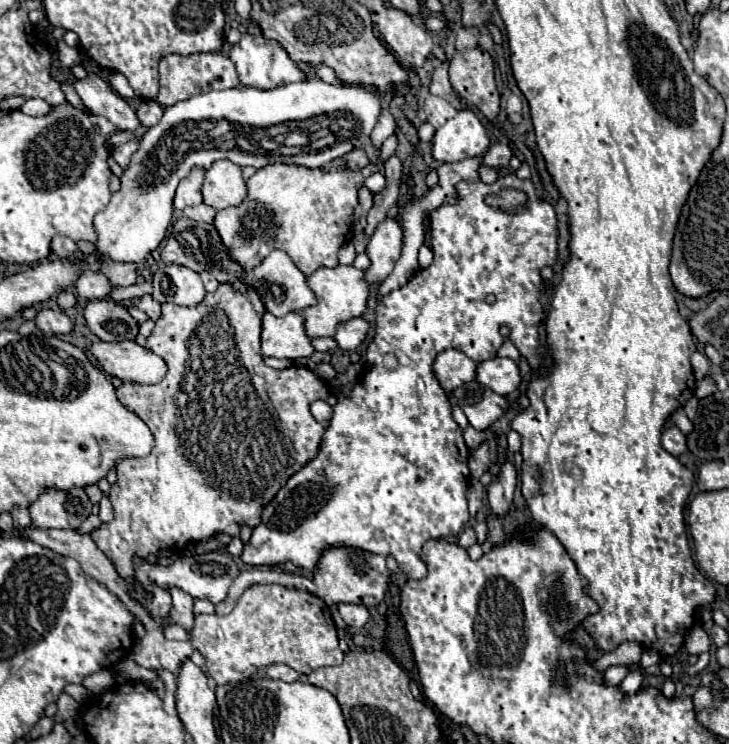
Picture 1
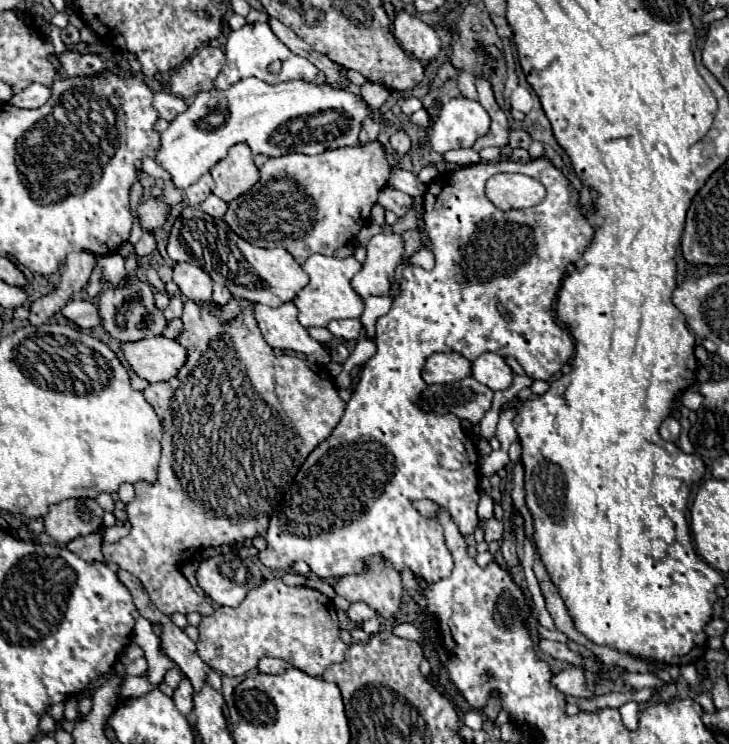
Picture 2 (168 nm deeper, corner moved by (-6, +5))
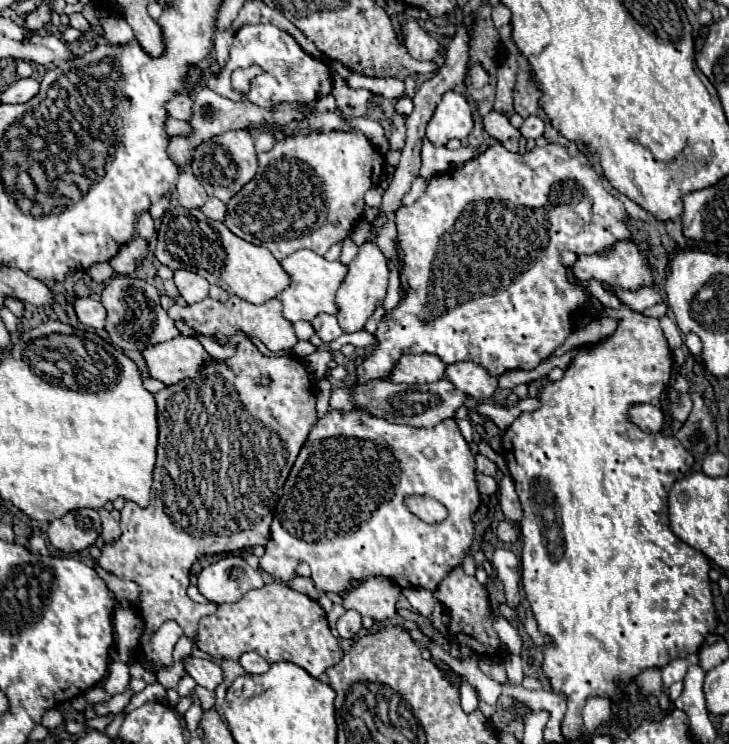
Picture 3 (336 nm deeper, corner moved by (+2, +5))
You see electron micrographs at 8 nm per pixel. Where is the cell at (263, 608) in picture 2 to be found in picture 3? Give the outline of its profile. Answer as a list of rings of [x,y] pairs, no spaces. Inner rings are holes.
[[[276,582],[266,584],[260,590],[250,590],[240,602],[220,604],[214,614],[204,616],[200,620],[196,646],[218,660],[238,660],[244,652],[258,652],[270,664],[282,660],[294,662],[314,678],[342,658],[338,640],[330,634],[320,604],[290,586]]]

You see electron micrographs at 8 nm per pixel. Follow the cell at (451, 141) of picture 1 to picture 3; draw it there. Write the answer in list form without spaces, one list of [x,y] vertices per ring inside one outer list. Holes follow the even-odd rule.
[[[448,90],[444,92],[426,126],[426,136],[428,140],[432,140],[432,144],[444,146],[452,138],[466,138],[472,132],[472,128],[474,118],[468,100],[460,92]]]

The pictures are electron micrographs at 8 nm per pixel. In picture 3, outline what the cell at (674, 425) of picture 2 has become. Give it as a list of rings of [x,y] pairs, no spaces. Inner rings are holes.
[[[634,404],[628,410],[630,422],[634,422],[644,432],[660,432],[664,424],[664,414],[652,404]]]

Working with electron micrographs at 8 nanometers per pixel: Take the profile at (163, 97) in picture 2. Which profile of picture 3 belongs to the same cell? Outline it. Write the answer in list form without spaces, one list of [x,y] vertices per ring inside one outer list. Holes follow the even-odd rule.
[[[178,94],[168,102],[168,114],[178,120],[188,120],[192,118],[192,98],[188,94]]]

